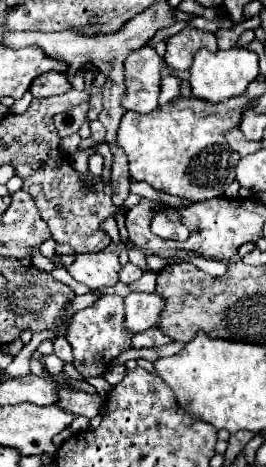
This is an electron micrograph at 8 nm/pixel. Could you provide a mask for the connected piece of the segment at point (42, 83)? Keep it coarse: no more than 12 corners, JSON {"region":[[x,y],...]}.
{"region":[[45,72],[33,80],[33,98],[67,92],[71,84],[61,72]]}

